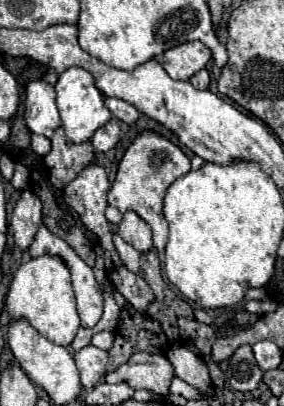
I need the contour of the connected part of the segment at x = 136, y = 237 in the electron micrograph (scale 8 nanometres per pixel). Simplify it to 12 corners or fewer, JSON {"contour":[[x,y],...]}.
{"contour":[[127,211],[117,231],[129,245],[145,253],[153,249],[151,227]]}

